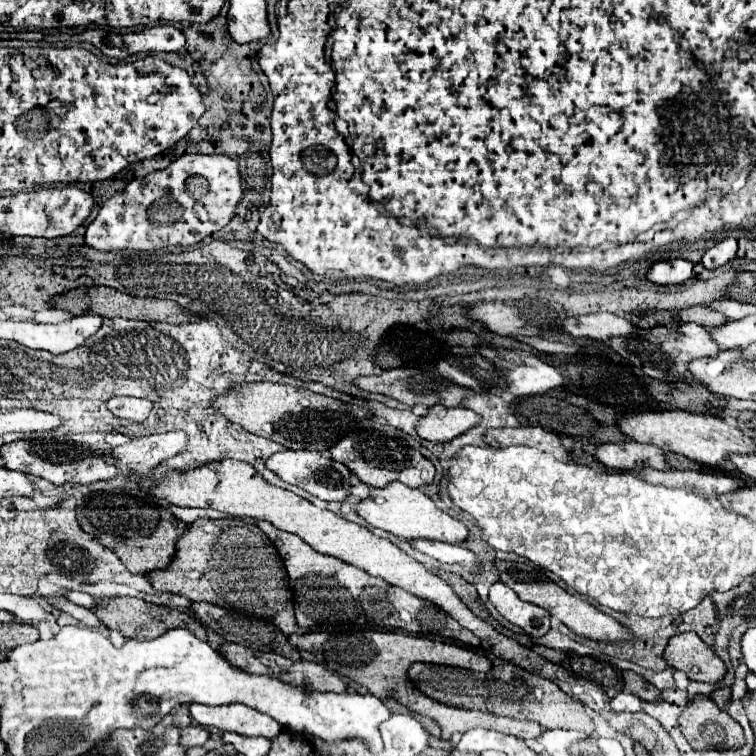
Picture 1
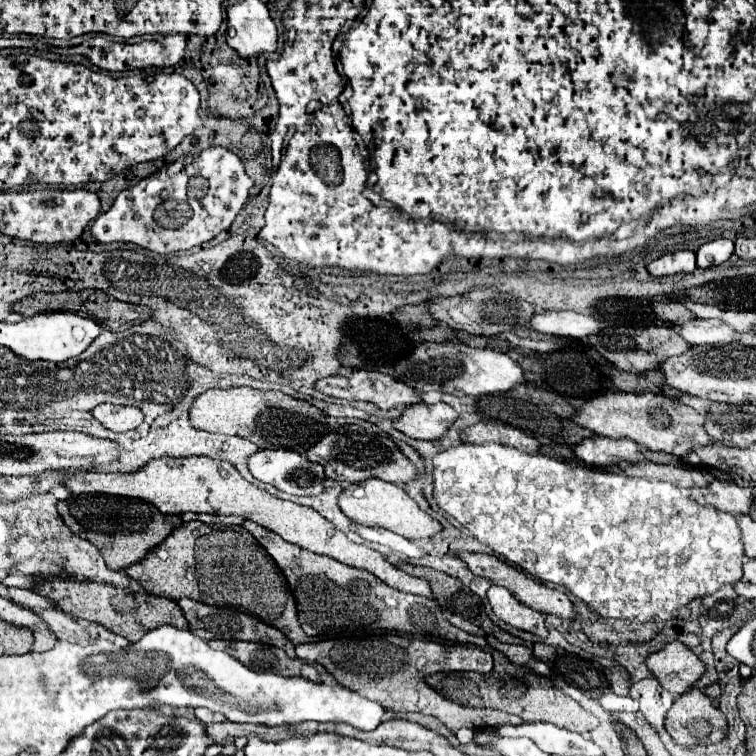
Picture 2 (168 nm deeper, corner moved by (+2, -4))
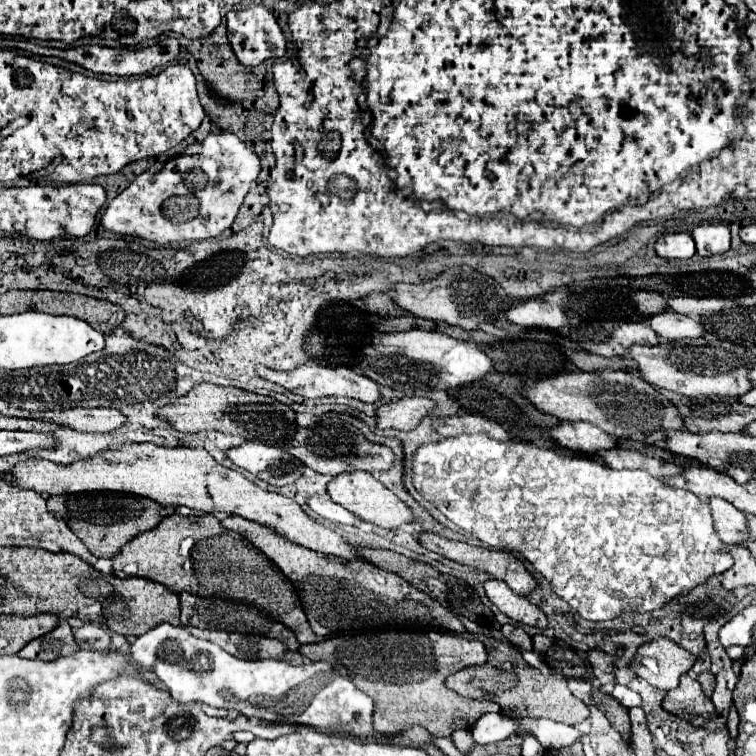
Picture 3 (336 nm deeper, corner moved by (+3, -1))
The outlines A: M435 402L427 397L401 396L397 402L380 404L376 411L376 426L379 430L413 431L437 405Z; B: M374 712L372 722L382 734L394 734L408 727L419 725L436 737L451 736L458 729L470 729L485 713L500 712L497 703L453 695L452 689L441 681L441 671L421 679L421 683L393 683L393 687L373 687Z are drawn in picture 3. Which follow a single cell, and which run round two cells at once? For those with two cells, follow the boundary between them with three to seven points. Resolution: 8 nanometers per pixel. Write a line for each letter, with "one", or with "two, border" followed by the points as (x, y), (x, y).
A: one
B: one

